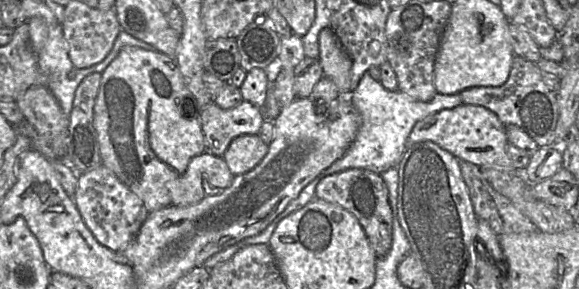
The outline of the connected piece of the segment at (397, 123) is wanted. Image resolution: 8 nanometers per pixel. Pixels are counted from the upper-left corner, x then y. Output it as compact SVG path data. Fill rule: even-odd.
M369 72L361 77L357 88L347 97L358 112L361 124L356 138L345 155L334 162L330 167L310 182L296 199L292 200L283 212L281 212L262 232L233 244L219 253L210 257L204 264L208 270L215 265L229 260L240 249L256 244L269 244L270 238L277 225L291 213L301 209L315 198L315 190L319 182L327 176L348 170L365 169L371 172L382 174L388 169L398 165L408 146L408 137L414 125L441 110L452 109L462 104L459 94L442 95L436 94L429 102L414 100L400 91L386 90L379 81L375 81Z

